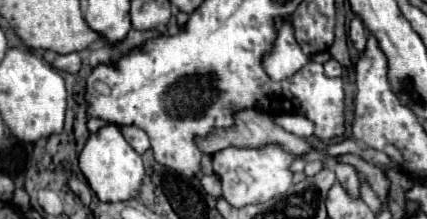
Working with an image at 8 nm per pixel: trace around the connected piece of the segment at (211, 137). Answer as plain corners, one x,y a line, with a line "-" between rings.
239,110
231,130
215,130
215,134
207,134
207,138
195,138
195,144
203,154
215,154
227,146
253,148
273,142
297,156
303,156
311,150
303,138
285,132
281,126
269,120
263,110

